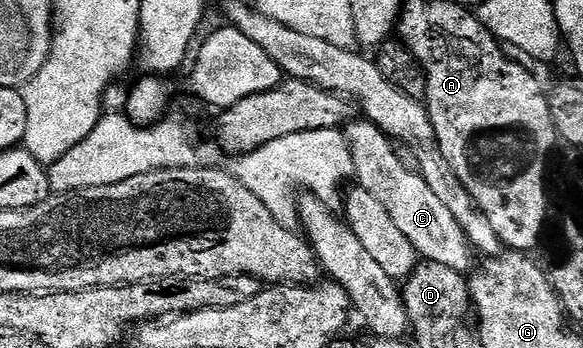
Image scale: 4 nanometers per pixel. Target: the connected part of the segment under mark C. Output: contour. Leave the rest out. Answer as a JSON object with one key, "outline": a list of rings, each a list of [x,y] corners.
{"outline":[[[368,118],[359,119],[350,122],[343,131],[351,149],[356,182],[367,189],[371,197],[379,197],[379,201],[383,201],[383,207],[391,213],[396,225],[413,243],[422,260],[447,265],[462,273],[468,272],[475,251],[451,209],[435,197],[431,185],[427,185],[420,173],[399,159],[394,140],[384,135]]]}

